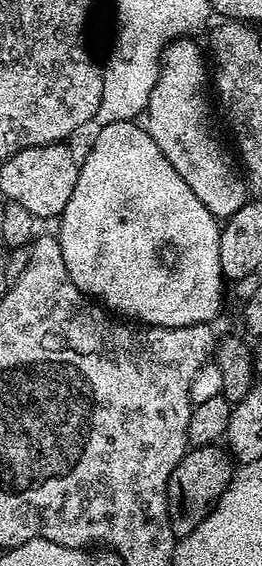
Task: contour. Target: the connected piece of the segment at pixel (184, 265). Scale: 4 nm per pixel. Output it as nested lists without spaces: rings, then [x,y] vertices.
[[[118,121],[106,123],[99,128],[96,140],[88,151],[88,156],[80,163],[78,181],[74,185],[74,193],[70,193],[70,201],[66,201],[66,209],[60,216],[59,240],[62,245],[62,261],[66,261],[66,273],[70,273],[70,281],[78,285],[84,295],[91,297],[97,304],[103,305],[109,312],[123,317],[128,321],[135,321],[145,327],[185,327],[199,323],[211,324],[212,318],[220,311],[220,302],[224,299],[226,280],[220,268],[218,257],[218,241],[220,240],[221,224],[215,215],[198,201],[198,197],[190,190],[190,185],[182,181],[178,169],[166,161],[162,149],[150,137],[150,133],[136,121]]]

